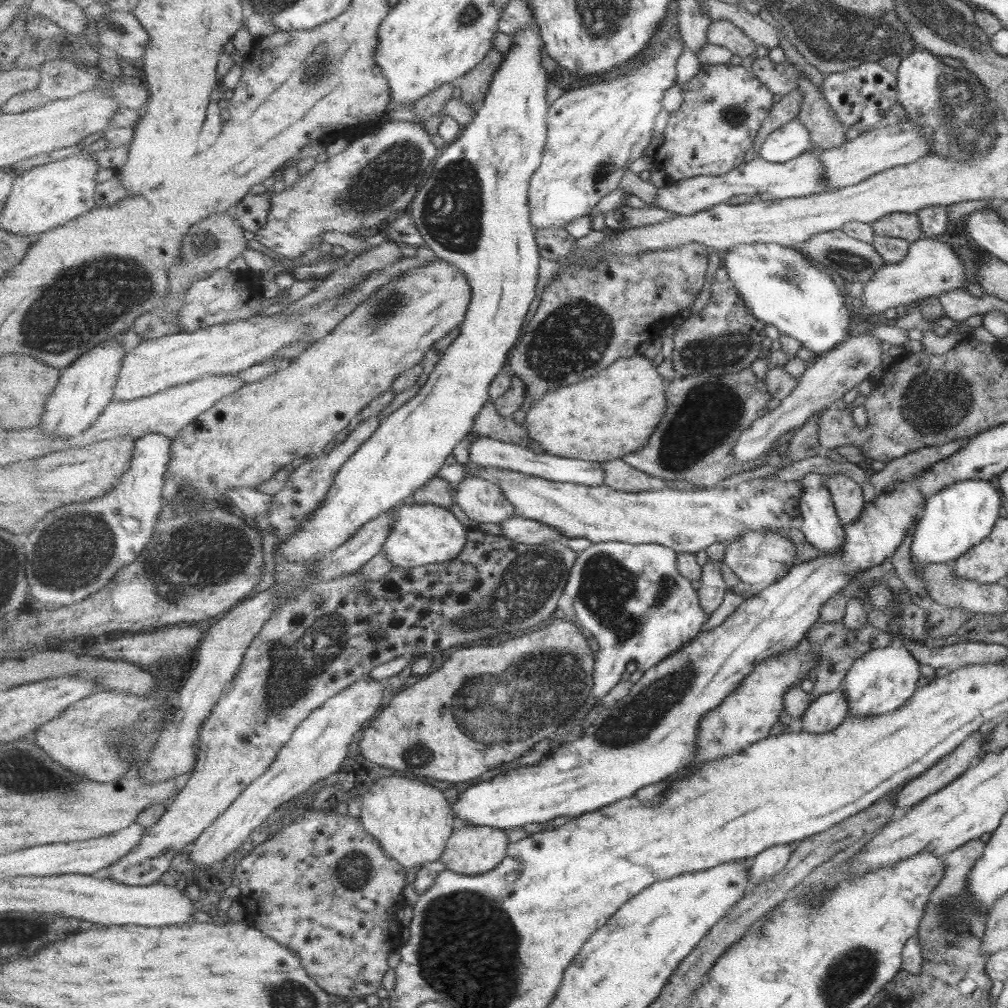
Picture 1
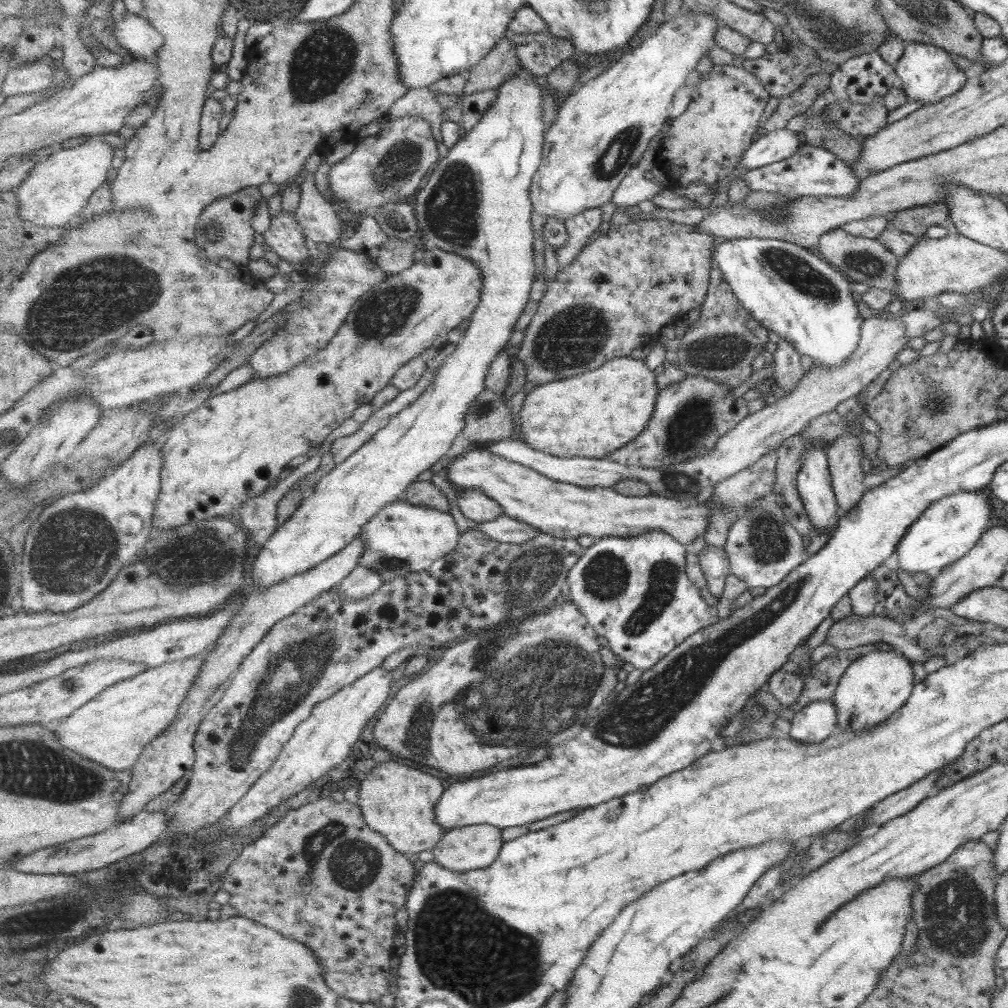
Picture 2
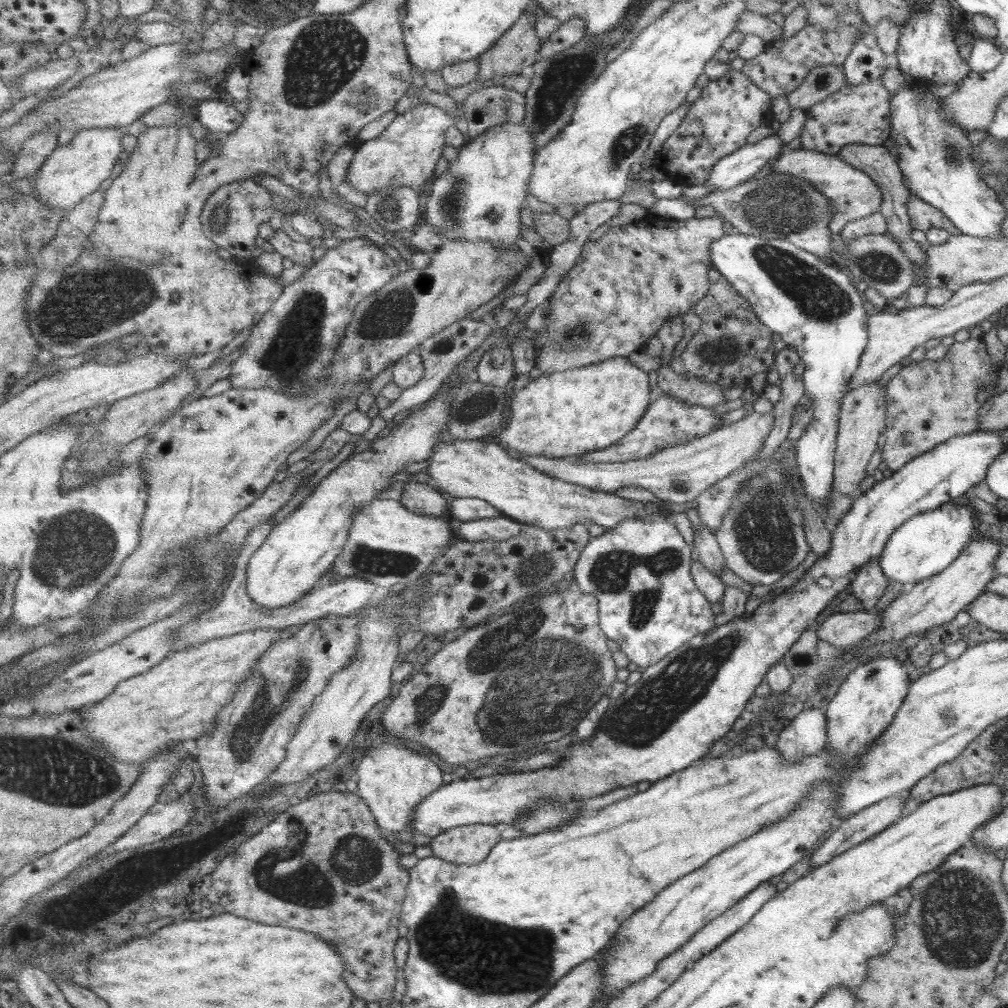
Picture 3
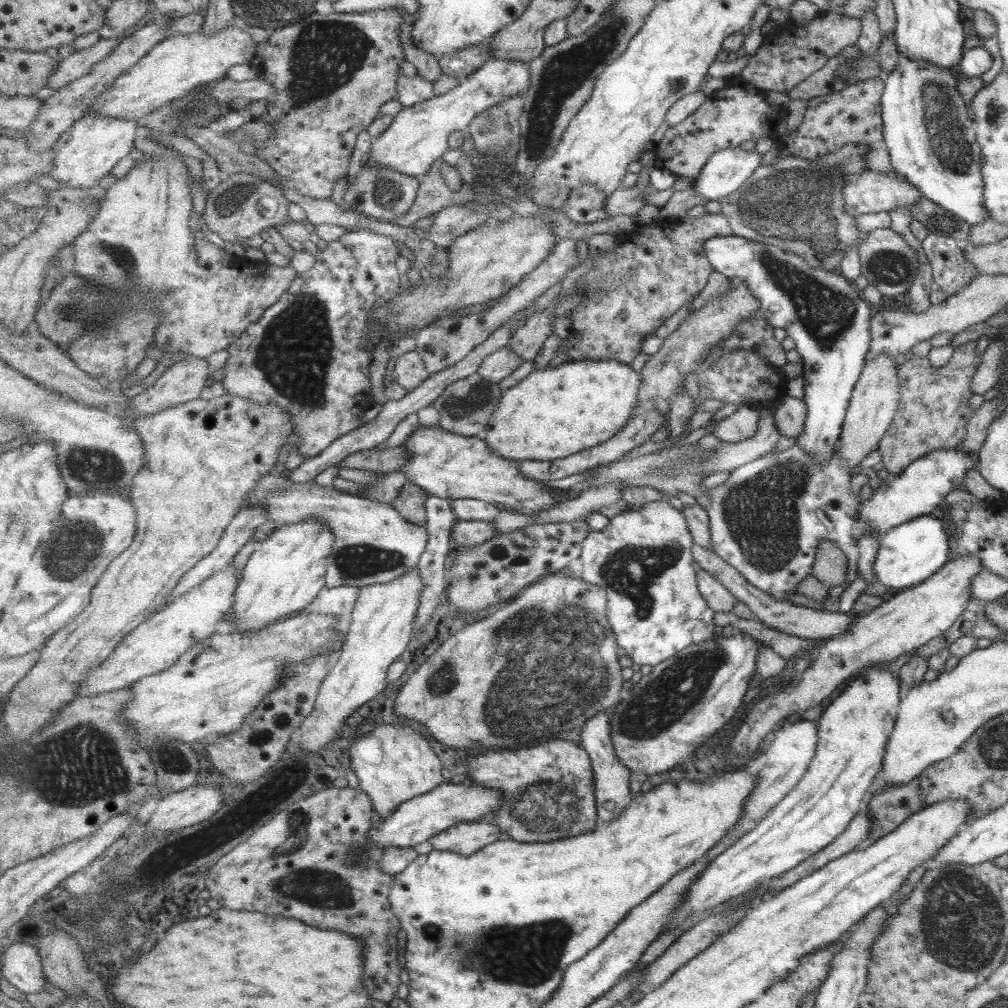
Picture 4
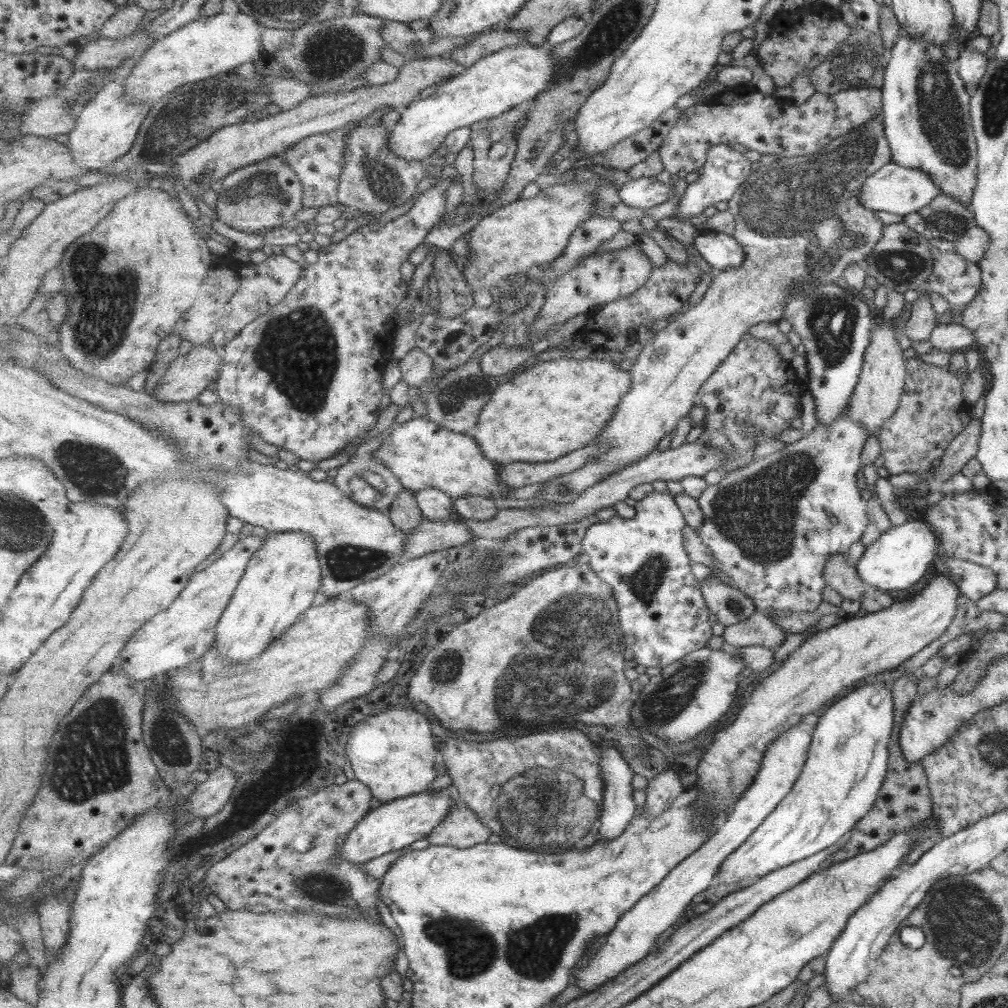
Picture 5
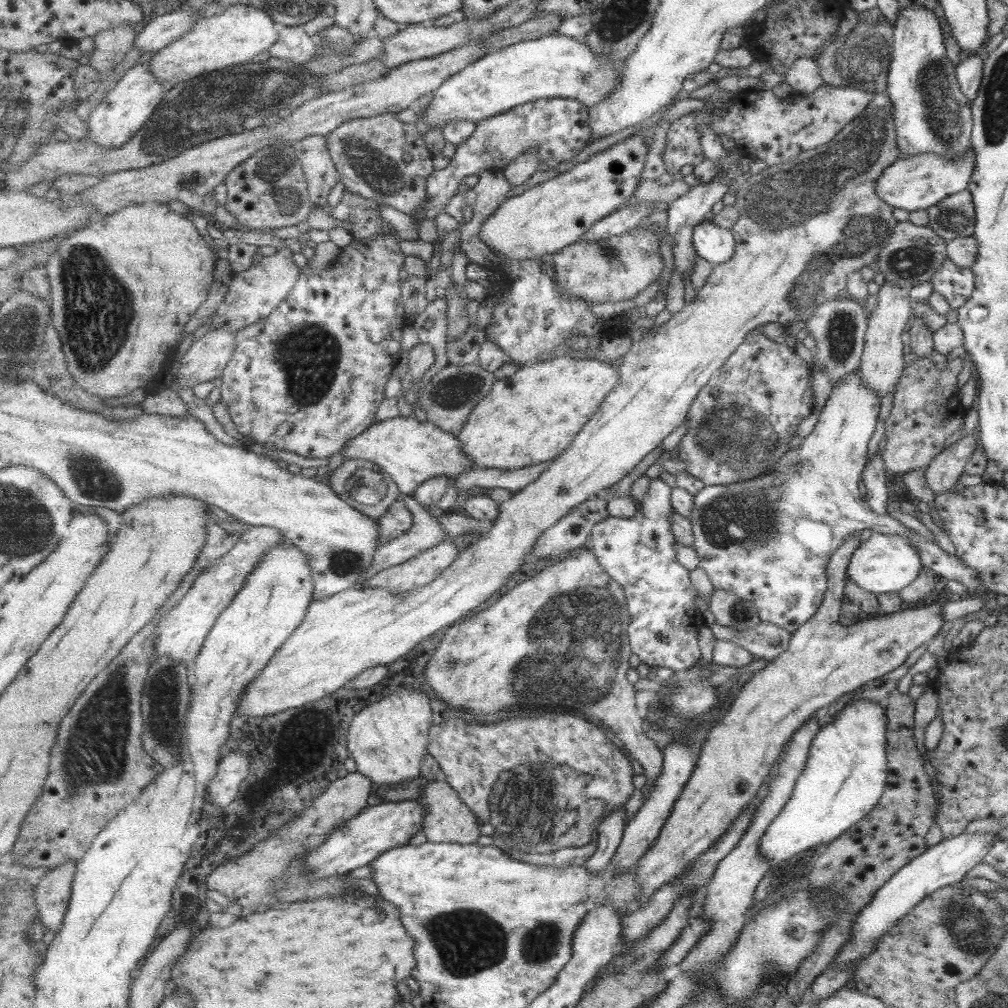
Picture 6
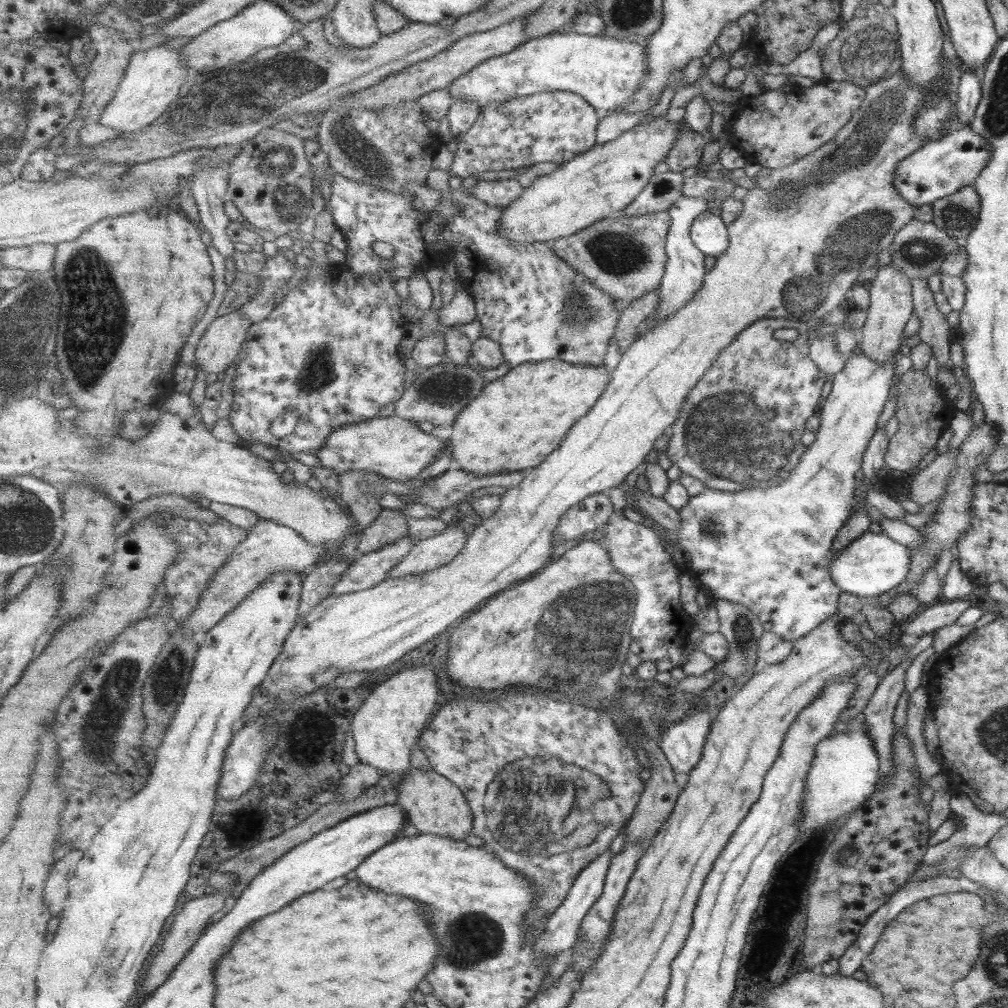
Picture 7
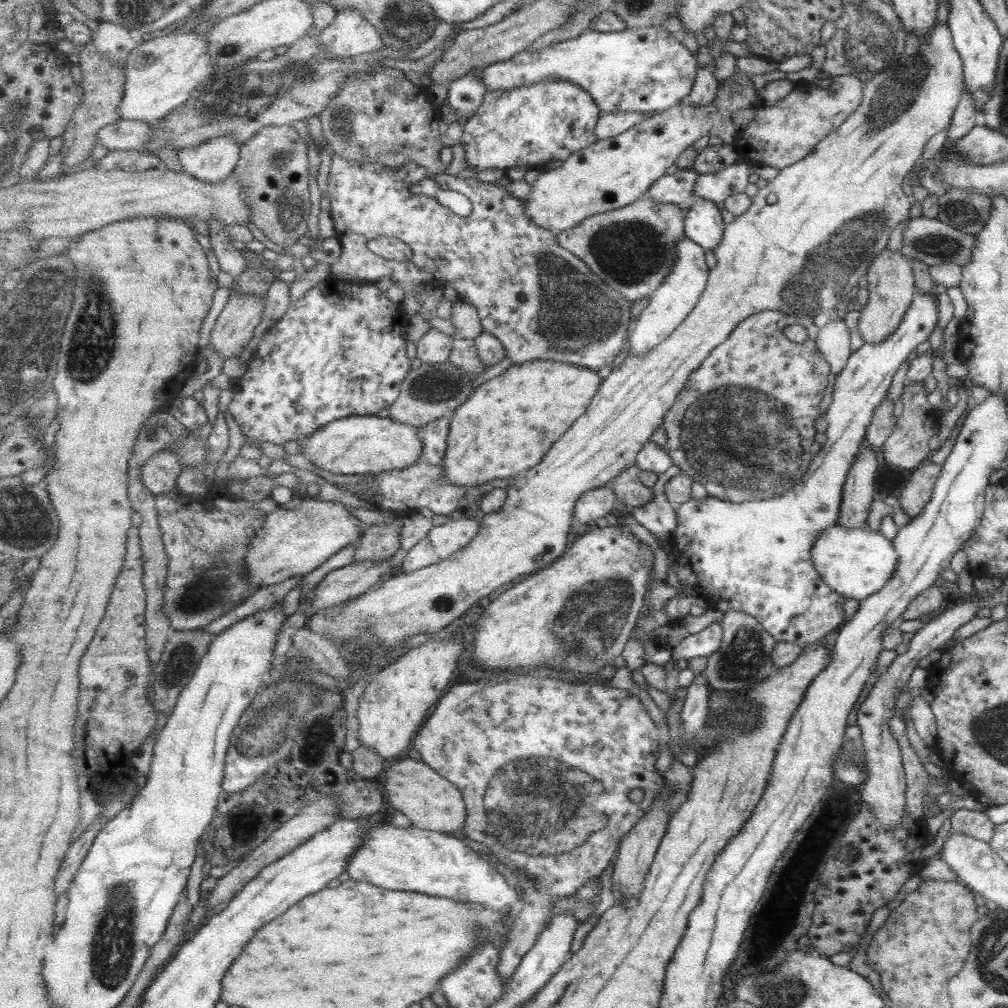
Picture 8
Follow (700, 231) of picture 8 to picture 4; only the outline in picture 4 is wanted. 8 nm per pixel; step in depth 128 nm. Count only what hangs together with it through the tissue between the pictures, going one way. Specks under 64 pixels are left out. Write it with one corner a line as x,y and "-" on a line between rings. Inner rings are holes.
734,234
730,236
717,236
712,239
707,240
705,243
705,257
708,257
710,264
713,265
716,271
721,272
724,276
729,277
731,280
737,280
737,282
744,281
750,291
758,297
758,302
760,302
760,310
758,310
757,316
759,319
766,320
773,329
782,328
788,333
788,337
794,339
796,343
795,350
801,355
801,362
804,364
802,368
802,378
804,382
804,395
803,403
807,408
807,415
804,424
804,430
796,438
796,443
806,451
807,456
815,458
819,462
816,466
823,466
827,464
827,460
834,451
834,442
838,441
840,434
842,434
842,425
845,419
845,414
849,406
850,398
852,397
853,389
860,378
860,374
864,369
864,362
866,362
867,355
870,351
871,344
871,317
870,317
870,304
866,302
861,293
855,288
854,284
845,279
842,275
836,272
830,272
828,269
824,268
814,268
810,266
809,262
802,260
802,256
798,256
796,252
790,252
790,250
782,250
778,246
772,246
772,244
764,244
762,242
757,242
754,240
748,240
746,237
736,236

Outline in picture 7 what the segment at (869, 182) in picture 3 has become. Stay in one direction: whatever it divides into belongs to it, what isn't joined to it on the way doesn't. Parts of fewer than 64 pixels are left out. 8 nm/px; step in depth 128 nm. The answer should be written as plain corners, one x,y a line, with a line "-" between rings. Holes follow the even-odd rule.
970,125
960,127
942,138
928,140
922,148
898,162
894,172
894,187
912,206
932,204
935,200
954,194
962,187
971,186
992,156
992,147

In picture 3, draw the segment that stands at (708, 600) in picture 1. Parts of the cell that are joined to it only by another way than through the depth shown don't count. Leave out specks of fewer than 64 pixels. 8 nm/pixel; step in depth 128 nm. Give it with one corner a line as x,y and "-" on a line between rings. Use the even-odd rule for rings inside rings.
700,525
693,537
695,551
698,552
696,559
720,577
720,571
726,567
726,562
715,534
706,525

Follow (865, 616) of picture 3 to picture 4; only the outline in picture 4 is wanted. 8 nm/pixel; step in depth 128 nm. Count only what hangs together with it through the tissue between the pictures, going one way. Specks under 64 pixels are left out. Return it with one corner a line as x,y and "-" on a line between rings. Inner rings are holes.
694,543
694,560
697,560
700,568
713,574
734,596
743,603
756,619
763,622
770,628
776,628
788,634
797,636
798,638
807,638
813,640
830,639
840,633
844,633
846,629
850,629
850,625
854,623
856,618
848,616
846,613
828,612
823,610
814,610
814,608
806,608
806,606
794,606
787,601
774,600
772,596
768,596
766,592
762,592
760,588
752,586
733,566
723,561
710,547
700,546

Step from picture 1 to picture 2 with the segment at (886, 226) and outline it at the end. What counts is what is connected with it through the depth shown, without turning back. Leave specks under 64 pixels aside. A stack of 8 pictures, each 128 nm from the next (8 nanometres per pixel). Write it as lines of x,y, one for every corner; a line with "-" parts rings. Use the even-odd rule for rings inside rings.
942,202
896,211
895,213
890,213
886,220
892,223
898,230
908,232
908,234
913,234
920,238
934,224
947,228
949,233
958,232
950,218
950,208

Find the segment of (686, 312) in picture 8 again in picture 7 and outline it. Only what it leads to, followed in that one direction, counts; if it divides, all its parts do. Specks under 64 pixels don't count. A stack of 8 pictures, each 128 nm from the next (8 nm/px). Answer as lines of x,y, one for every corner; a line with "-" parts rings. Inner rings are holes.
694,197
682,198
670,208
670,213
673,216
673,227
670,228
669,243
667,244
670,260
667,264
667,273
662,288
660,288
662,301
660,301
660,307
648,317
648,331
642,337
654,333
660,326
669,322
674,316
674,312
680,312
680,309
684,308
694,298
694,294
702,288
706,274
705,254
694,245
692,227
694,219
706,210
708,210
708,202
702,198

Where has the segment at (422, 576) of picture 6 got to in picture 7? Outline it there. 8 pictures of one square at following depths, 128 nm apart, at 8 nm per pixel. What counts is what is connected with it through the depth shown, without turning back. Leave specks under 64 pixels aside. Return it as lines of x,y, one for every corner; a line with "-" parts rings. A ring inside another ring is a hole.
455,524
438,536
421,540
410,551
394,570
389,572
389,578
399,579
408,575
422,575
438,567
451,564
462,551
466,550
469,542
466,528
462,529

